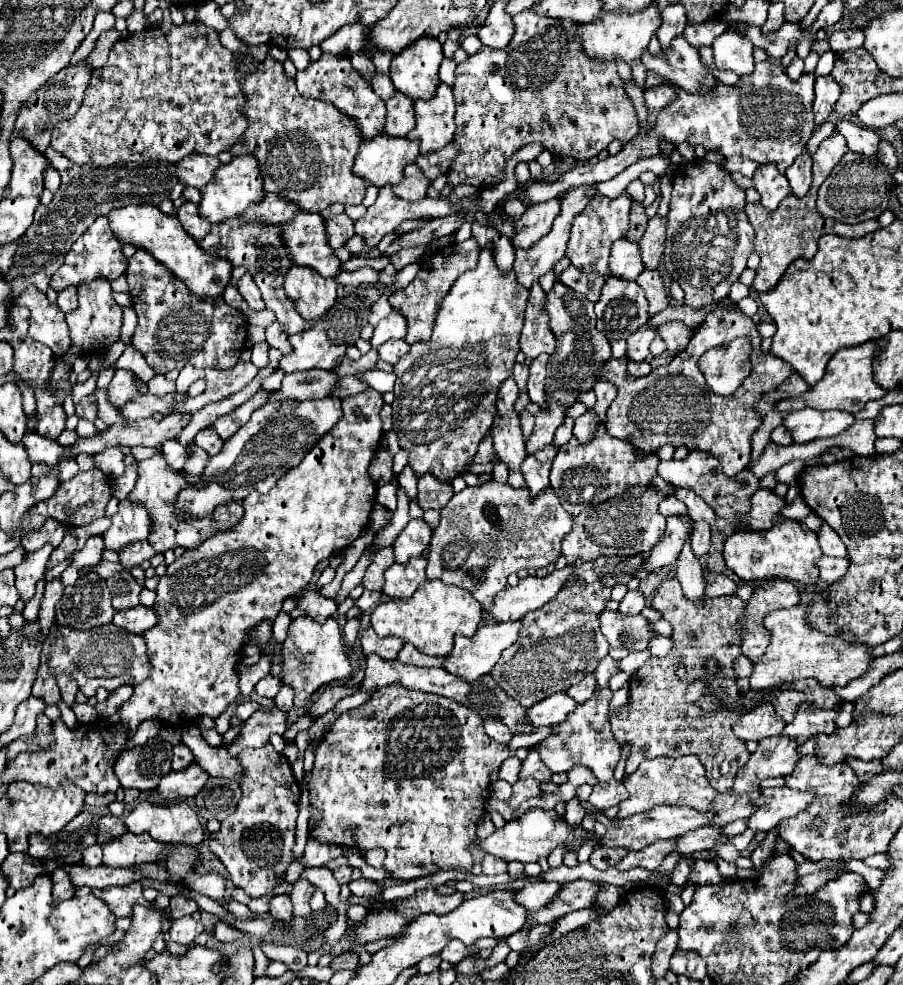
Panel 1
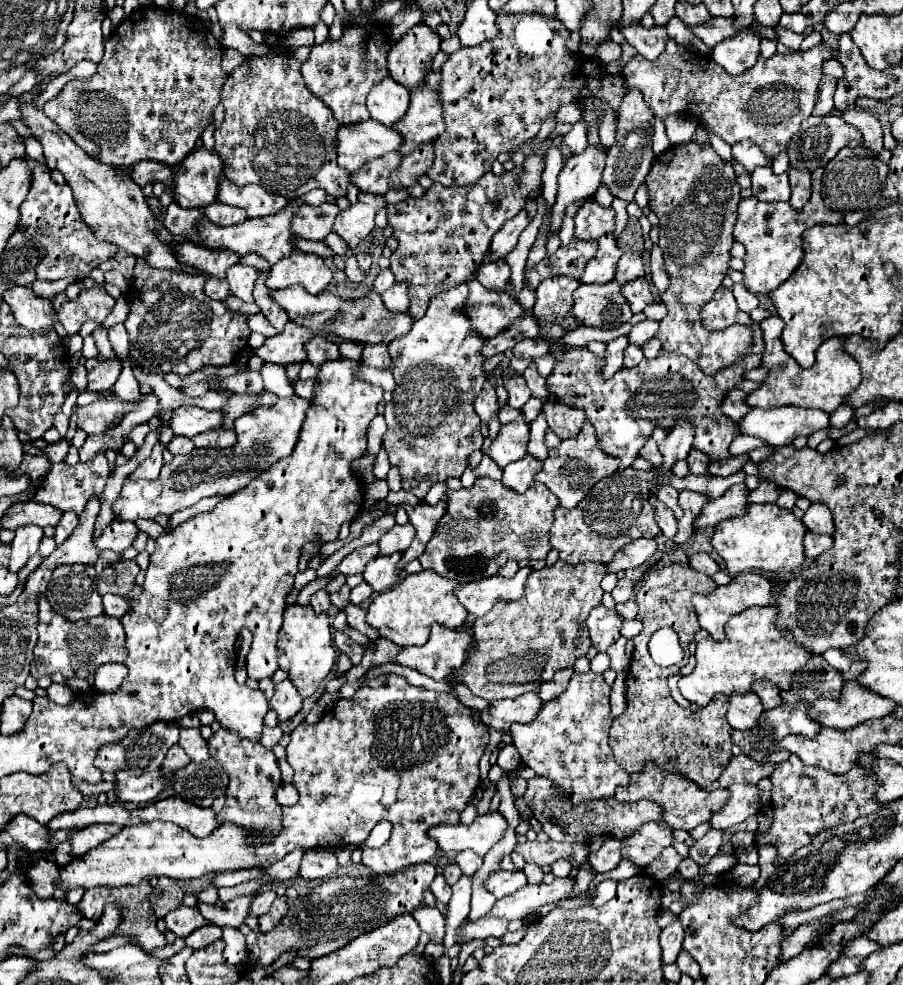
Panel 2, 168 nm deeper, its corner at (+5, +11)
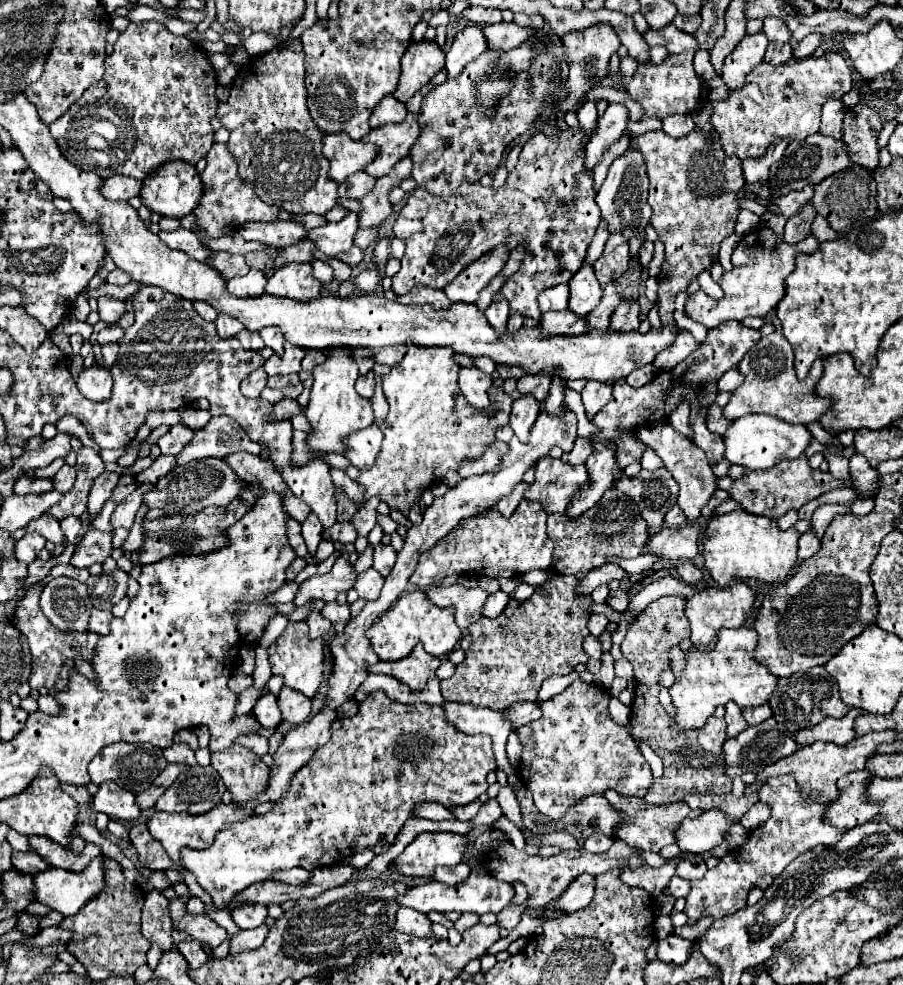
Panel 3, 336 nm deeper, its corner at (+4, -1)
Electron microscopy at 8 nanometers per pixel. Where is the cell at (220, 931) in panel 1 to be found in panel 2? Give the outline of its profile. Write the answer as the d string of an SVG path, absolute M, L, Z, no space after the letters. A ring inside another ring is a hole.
M204 924L202 928L196 928L194 934L190 934L190 936L186 938L186 944L188 944L190 948L198 950L198 948L202 948L202 946L206 946L206 944L212 944L212 942L218 940L218 938L222 938L222 928L216 926L216 924Z

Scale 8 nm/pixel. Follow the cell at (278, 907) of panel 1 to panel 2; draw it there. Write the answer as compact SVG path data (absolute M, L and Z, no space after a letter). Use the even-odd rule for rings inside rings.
M266 890L266 892L258 894L258 896L252 900L250 914L256 914L256 916L260 916L260 914L266 914L266 912L270 910L270 906L272 906L274 898L276 898L276 892L274 892L274 890Z

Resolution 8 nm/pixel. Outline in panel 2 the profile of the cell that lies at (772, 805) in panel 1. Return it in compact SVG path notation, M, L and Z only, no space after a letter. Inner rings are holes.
M732 784L728 790L730 798L724 804L722 812L716 812L716 816L710 818L712 828L732 828L744 822L748 816L754 816L760 810L768 808L768 804L762 804L760 788L756 784Z

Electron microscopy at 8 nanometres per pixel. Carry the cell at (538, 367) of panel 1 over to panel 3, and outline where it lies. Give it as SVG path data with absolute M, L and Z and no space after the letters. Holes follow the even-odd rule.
M521 396L513 402L513 408L511 408L511 416L509 416L509 426L513 428L515 436L523 442L527 440L529 436L529 430L531 430L531 424L537 420L539 416L539 404L535 402L535 398L531 396Z

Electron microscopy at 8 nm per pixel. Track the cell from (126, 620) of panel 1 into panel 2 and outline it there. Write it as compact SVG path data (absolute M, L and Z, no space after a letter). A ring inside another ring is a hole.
M104 594L102 600L104 600L104 614L108 614L108 616L122 618L126 614L126 610L130 608L130 600L116 596L116 594Z

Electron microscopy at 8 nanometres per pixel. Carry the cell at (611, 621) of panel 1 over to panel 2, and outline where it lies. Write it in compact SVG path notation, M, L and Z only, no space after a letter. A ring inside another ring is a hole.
M600 604L590 610L586 622L588 622L592 644L598 652L606 652L620 638L622 616L614 608L606 608Z

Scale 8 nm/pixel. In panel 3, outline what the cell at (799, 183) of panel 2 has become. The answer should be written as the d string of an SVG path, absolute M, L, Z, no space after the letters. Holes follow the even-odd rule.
M811 204L803 206L803 210L799 214L791 216L787 220L783 240L787 244L797 244L797 242L805 240L811 234L811 222L813 222L813 218L815 218L815 208Z

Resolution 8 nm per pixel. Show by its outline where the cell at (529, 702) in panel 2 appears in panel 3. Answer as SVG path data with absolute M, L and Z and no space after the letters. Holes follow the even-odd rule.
M447 702L443 704L443 710L445 710L445 720L453 724L455 730L463 734L489 734L493 738L497 768L507 774L509 786L515 786L519 782L519 776L509 764L509 758L505 754L505 742L513 728L511 724L507 724L507 720L503 720L503 712L477 708L471 704L459 704L459 702Z

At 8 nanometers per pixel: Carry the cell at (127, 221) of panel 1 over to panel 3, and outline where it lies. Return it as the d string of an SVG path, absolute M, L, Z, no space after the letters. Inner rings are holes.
M215 252L215 254L211 254L209 264L213 268L217 268L223 274L225 280L231 280L233 276L241 276L249 268L245 264L243 256L235 256L235 254L229 254L229 252Z

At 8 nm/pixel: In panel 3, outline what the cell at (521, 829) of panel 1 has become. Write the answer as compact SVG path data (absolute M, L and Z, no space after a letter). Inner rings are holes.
M423 832L401 856L393 860L395 872L401 876L431 876L437 866L455 866L463 862L467 838L451 832Z

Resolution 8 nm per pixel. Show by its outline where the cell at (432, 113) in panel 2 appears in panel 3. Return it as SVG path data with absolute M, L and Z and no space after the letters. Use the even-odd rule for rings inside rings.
M409 114L399 124L385 124L375 130L371 130L367 136L363 136L363 142L377 146L377 156L371 164L365 166L365 172L369 176L385 176L389 170L407 156L415 140L419 138L419 122L417 114Z

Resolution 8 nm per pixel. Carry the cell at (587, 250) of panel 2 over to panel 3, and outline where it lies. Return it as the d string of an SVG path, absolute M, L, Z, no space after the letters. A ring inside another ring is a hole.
M565 128L555 136L545 136L541 132L531 136L523 146L517 166L509 172L507 182L497 190L481 186L479 182L463 182L457 192L443 200L429 194L425 188L415 188L393 226L395 236L405 242L401 270L393 276L393 292L407 294L413 286L431 286L443 290L459 274L459 270L489 254L497 246L505 246L509 252L517 246L525 246L525 256L519 270L504 283L500 291L509 302L509 316L521 314L523 318L539 320L537 294L555 284L571 280L571 276L581 268L587 246L601 222L599 206L595 204L597 192L593 188L593 172L585 172L583 166L587 140L589 134L585 134L581 128Z

